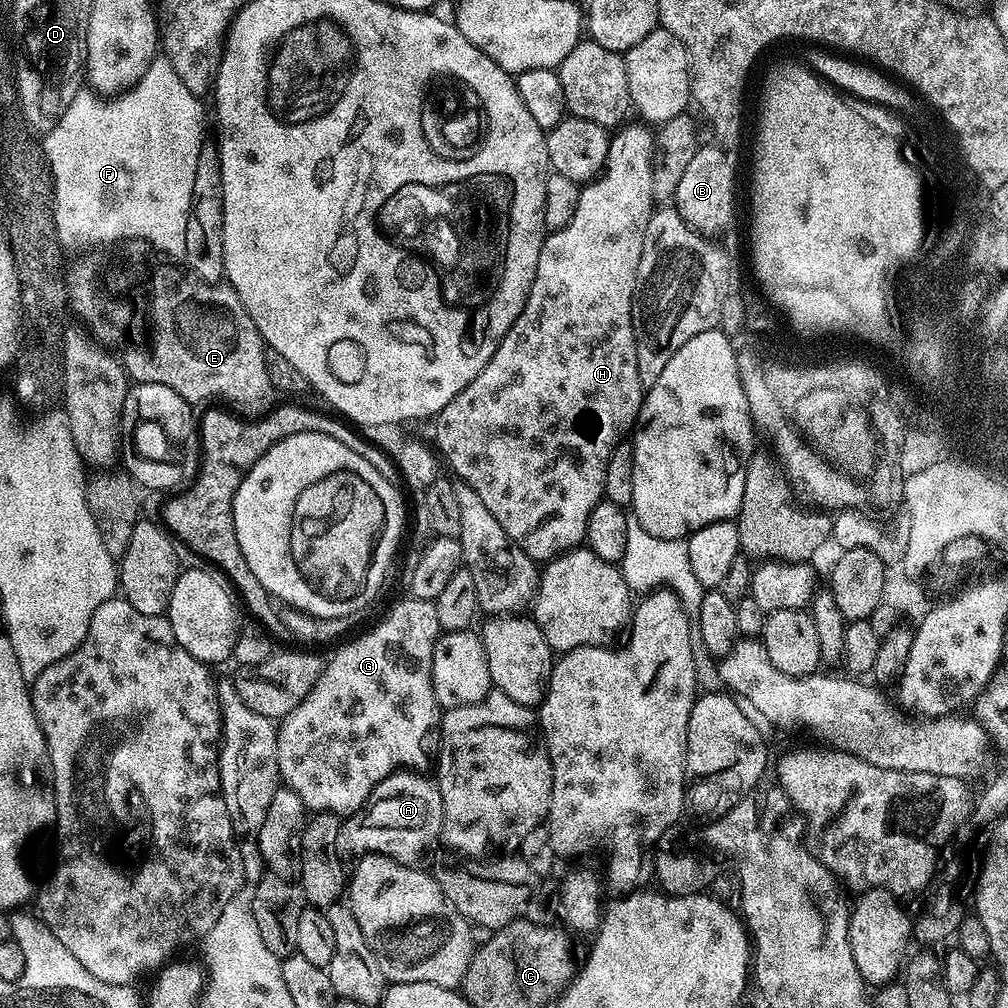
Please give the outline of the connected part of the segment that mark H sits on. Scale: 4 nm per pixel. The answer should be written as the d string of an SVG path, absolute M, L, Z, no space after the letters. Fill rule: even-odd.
M625 123L615 129L614 135L608 141L604 167L600 169L598 176L581 187L578 204L574 206L574 216L557 232L548 232L545 235L544 245L538 254L538 270L534 274L534 282L530 286L526 306L522 306L522 314L518 314L514 326L510 326L498 350L494 350L490 362L486 362L478 378L474 378L474 382L470 382L470 386L466 386L458 393L434 418L437 444L435 447L446 461L447 467L449 464L456 471L455 479L475 490L478 498L482 498L482 503L489 508L490 514L494 514L494 518L502 522L502 530L506 530L506 534L510 534L510 538L519 544L521 550L537 562L547 562L585 543L584 535L590 514L594 506L598 506L604 499L606 462L610 462L610 454L614 446L633 431L636 417L640 415L640 407L644 404L645 389L641 388L638 378L636 335L632 325L632 295L636 292L638 262L642 258L644 231L647 230L654 211L652 153L656 151L656 141L653 129L647 123L639 123Z

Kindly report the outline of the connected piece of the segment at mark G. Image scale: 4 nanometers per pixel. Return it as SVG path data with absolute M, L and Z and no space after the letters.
M405 598L400 600L369 632L361 634L357 640L349 639L349 644L341 643L340 649L336 652L333 660L329 659L324 668L324 673L315 686L310 690L299 706L297 706L290 715L283 717L278 724L277 738L277 766L280 768L280 779L287 787L302 798L305 809L313 813L334 812L337 816L344 818L349 814L357 812L359 808L364 807L372 799L374 786L382 782L393 772L404 770L424 770L428 764L428 755L437 751L440 743L440 717L442 709L439 702L434 698L434 682L432 681L432 659L434 658L434 646L436 640L441 634L440 623L438 622L438 610L435 603L431 600L414 600Z

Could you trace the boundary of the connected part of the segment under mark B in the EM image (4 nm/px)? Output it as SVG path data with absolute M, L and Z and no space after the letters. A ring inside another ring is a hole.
M702 146L686 166L674 197L674 207L693 231L705 238L716 238L732 224L736 216L736 172L728 161L729 153L719 146Z

